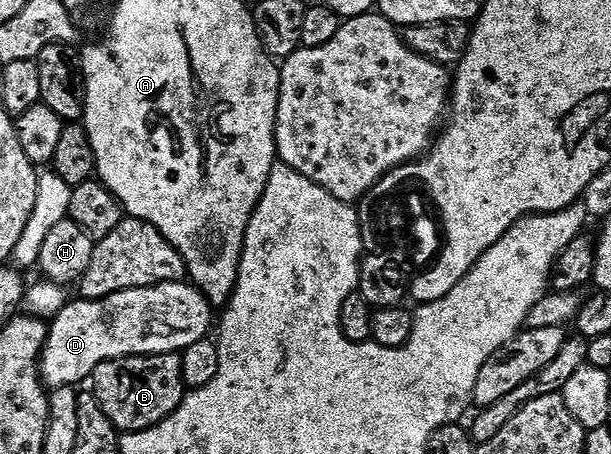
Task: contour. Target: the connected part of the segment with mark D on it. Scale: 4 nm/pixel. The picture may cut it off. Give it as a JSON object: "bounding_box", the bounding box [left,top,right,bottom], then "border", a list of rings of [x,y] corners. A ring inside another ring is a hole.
{"bounding_box":[41,282,215,388],"border":[[[192,282],[160,283],[154,287],[127,289],[111,293],[102,299],[74,298],[66,302],[58,315],[49,323],[49,336],[41,354],[41,377],[46,388],[77,387],[92,376],[93,370],[112,359],[125,359],[128,355],[172,355],[186,351],[195,341],[203,341],[215,327],[215,308],[203,297]]]}

